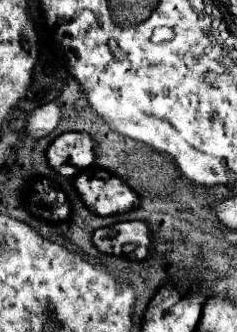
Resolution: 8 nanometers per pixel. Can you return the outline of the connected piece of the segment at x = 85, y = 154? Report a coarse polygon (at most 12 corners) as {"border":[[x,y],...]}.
{"border":[[63,133],[45,151],[63,177],[95,161],[87,133]]}

